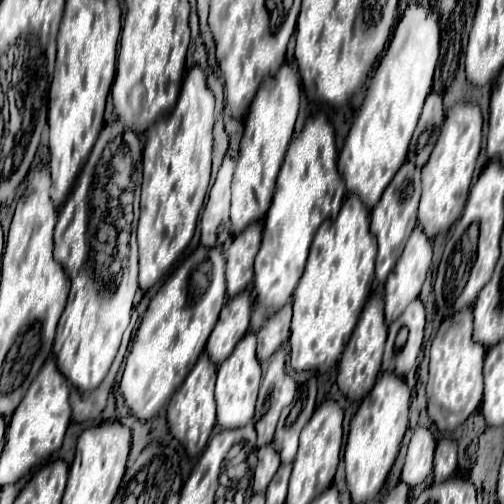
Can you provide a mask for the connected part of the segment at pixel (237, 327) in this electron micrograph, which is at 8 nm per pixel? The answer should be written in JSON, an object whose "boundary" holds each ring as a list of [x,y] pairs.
{"boundary":[[[250,290],[236,294],[234,298],[230,298],[224,304],[220,318],[206,342],[206,354],[212,358],[214,364],[220,364],[224,358],[228,358],[228,354],[232,354],[236,342],[248,330],[252,306],[254,306],[254,298],[252,298]]]}

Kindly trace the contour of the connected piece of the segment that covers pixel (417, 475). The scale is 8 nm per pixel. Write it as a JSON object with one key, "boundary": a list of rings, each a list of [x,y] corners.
{"boundary":[[[416,426],[408,444],[408,454],[402,470],[402,480],[408,486],[416,486],[426,480],[432,472],[432,456],[434,456],[436,440],[426,426]]]}

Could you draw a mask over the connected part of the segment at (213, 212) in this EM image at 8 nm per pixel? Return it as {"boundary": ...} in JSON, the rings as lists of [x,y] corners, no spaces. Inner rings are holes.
{"boundary":[[[226,152],[218,168],[216,180],[212,184],[206,208],[202,212],[202,220],[200,220],[200,232],[202,232],[204,246],[214,246],[218,242],[218,228],[222,222],[226,222],[228,208],[230,208],[232,174],[234,174],[234,158],[230,152]]]}

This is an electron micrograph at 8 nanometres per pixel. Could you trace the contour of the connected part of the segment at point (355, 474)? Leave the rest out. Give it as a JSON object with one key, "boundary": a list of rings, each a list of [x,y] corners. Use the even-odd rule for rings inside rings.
{"boundary":[[[384,372],[376,380],[374,388],[368,392],[366,400],[362,402],[362,408],[354,414],[344,450],[346,484],[350,488],[354,502],[364,502],[368,498],[374,498],[382,490],[386,476],[400,450],[404,432],[408,428],[408,406],[410,406],[410,390],[406,382],[394,372]]]}

